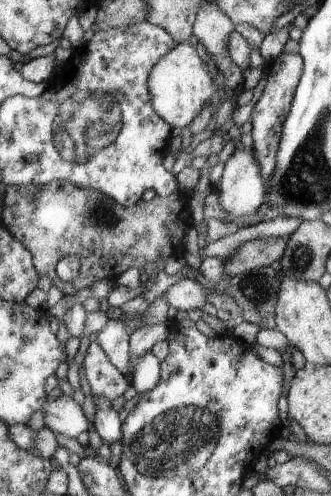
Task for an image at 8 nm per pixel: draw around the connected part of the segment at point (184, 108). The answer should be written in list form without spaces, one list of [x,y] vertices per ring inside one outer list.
[[[188,42],[175,45],[155,64],[148,82],[151,104],[172,128],[184,128],[206,107],[214,94],[214,82],[200,56]]]

